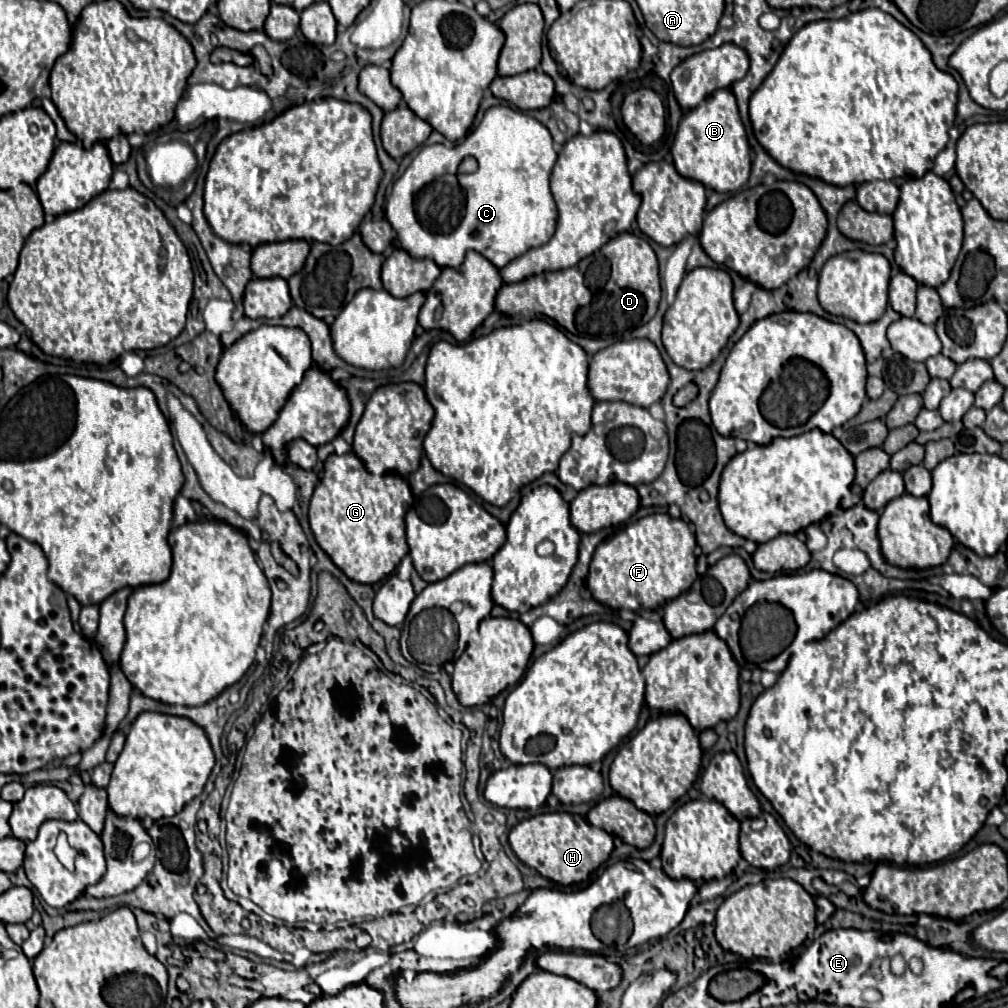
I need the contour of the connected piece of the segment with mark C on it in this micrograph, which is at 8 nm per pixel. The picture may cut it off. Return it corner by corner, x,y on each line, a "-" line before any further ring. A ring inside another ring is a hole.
492,106
486,110
478,128
472,130
458,146
422,146
406,172
394,182
386,206
386,218
398,234
398,244
412,258
430,258
440,268
458,268
464,262
466,252
476,250
496,268
502,268
508,260
528,252
528,248
546,244
556,230
556,204
550,192
550,172
554,162
554,140
544,124
528,114
512,110
510,106
-
466,156
474,156
478,160
478,170
474,174
458,174
458,164
-
444,174
458,174
456,178
462,192
456,188
452,190
442,182
434,184

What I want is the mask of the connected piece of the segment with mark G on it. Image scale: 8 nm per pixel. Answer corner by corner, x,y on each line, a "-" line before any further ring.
348,452
348,454
342,454
342,456
338,456
338,454
330,454
328,460
324,462
324,476
322,476
322,480
318,482
318,486
316,486
314,494
312,494
308,518
310,518
310,528
312,528
312,534
314,534
316,542
318,542
318,546
330,556
330,560
332,560
332,562
334,562
334,564
336,564
336,566
338,566
338,568
340,568
340,570
342,570
352,582
360,582
360,584
376,584
376,582
380,582
382,578
386,578
388,574
392,574
392,572
398,568
400,560
408,554
404,516
406,516
410,504
412,504
412,490
410,490
408,482
402,480
400,476
388,476
388,480
372,480
372,476
366,472
364,464
360,462
360,458
358,458
354,452

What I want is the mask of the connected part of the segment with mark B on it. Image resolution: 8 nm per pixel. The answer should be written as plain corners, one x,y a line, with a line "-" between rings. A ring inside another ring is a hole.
716,90
698,108
688,110
672,144
674,168
680,176
696,180
716,192
736,192
750,176
750,146
742,126
736,98
730,90

